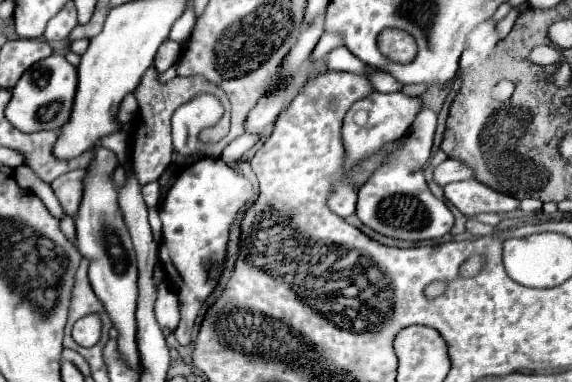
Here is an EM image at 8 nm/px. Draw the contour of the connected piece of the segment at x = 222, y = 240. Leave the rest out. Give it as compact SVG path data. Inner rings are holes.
M192 157L190 161L194 163L186 165L178 173L178 177L176 169L160 177L164 201L160 205L162 243L158 249L158 259L162 261L168 281L178 289L180 323L174 333L182 345L192 344L194 319L206 297L216 287L216 281L222 271L222 261L226 255L228 229L234 221L234 215L252 199L252 183L246 177L238 175L234 169L230 169L222 159L206 157L196 161L196 157Z

